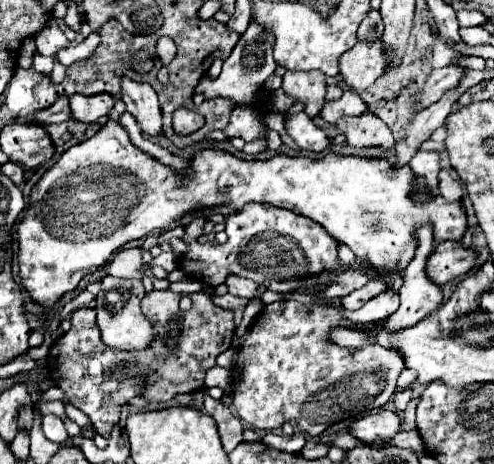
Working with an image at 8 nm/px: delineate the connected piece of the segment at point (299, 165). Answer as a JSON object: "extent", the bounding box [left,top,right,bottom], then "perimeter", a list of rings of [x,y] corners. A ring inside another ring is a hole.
{"extent":[16,119,468,307],"perimeter":[[[108,119],[108,123],[86,141],[86,147],[90,153],[84,153],[84,143],[70,147],[58,163],[44,173],[38,185],[34,185],[30,201],[42,201],[42,197],[50,193],[54,181],[62,181],[62,177],[70,177],[70,173],[78,173],[78,169],[90,165],[104,171],[122,169],[136,179],[124,181],[124,189],[122,179],[118,183],[110,179],[110,191],[114,197],[118,185],[118,207],[110,207],[110,211],[106,207],[104,223],[94,223],[94,229],[74,229],[74,235],[68,237],[46,233],[46,225],[42,225],[42,217],[38,217],[38,205],[28,205],[28,211],[16,229],[18,265],[24,289],[30,299],[42,307],[52,307],[64,293],[74,291],[88,271],[104,267],[108,257],[124,243],[142,239],[154,229],[168,229],[172,221],[178,221],[182,215],[198,207],[216,209],[226,205],[232,211],[238,211],[252,201],[270,203],[314,219],[336,241],[346,243],[364,265],[370,265],[376,271],[398,273],[410,263],[410,257],[414,257],[414,229],[418,229],[418,225],[434,225],[436,243],[446,239],[460,241],[468,227],[460,203],[448,203],[442,197],[424,197],[424,201],[416,203],[416,193],[410,195],[412,189],[416,191],[416,181],[408,165],[406,169],[394,169],[388,161],[338,157],[334,153],[320,161],[288,155],[276,155],[270,161],[240,161],[230,153],[204,149],[192,159],[186,193],[182,179],[170,167],[140,153],[140,149],[130,143],[126,131],[122,131],[122,125],[114,119]]]}

